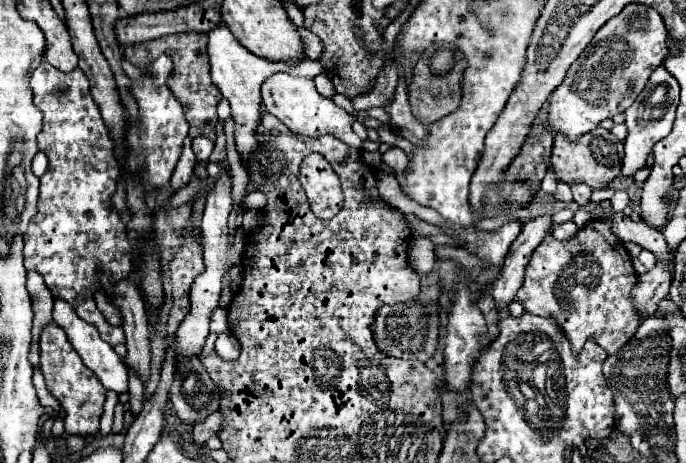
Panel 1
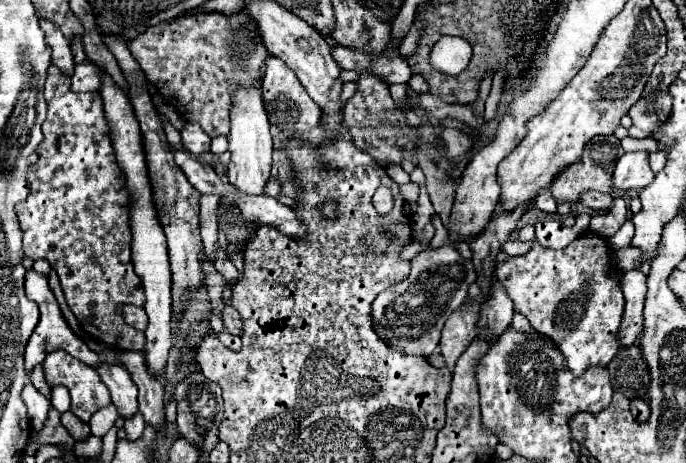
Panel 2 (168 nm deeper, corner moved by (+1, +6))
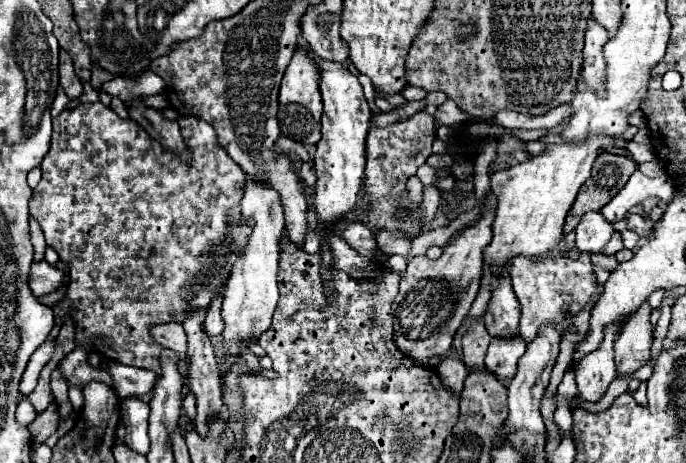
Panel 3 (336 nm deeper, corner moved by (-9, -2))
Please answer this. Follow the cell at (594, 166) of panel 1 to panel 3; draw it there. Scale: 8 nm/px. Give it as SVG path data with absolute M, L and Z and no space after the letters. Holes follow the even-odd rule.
M616 154L598 156L590 180L582 184L582 192L578 192L578 200L574 202L574 208L570 208L570 214L566 216L564 234L572 232L586 212L604 208L624 188L626 180L636 168L638 164L628 156Z

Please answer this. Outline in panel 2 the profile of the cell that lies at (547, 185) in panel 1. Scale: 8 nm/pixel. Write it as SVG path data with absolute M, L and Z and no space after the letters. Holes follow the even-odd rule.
M544 190L536 196L536 208L540 208L542 212L548 212L548 214L554 214L556 212L556 200L552 198L552 192L550 190Z

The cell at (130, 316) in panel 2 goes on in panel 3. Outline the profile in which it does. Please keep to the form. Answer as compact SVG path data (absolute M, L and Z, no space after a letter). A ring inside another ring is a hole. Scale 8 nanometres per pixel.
M172 322L172 324L154 326L154 328L152 328L152 338L154 338L160 346L174 350L180 358L186 354L188 340L186 340L186 332L184 332L182 324Z

